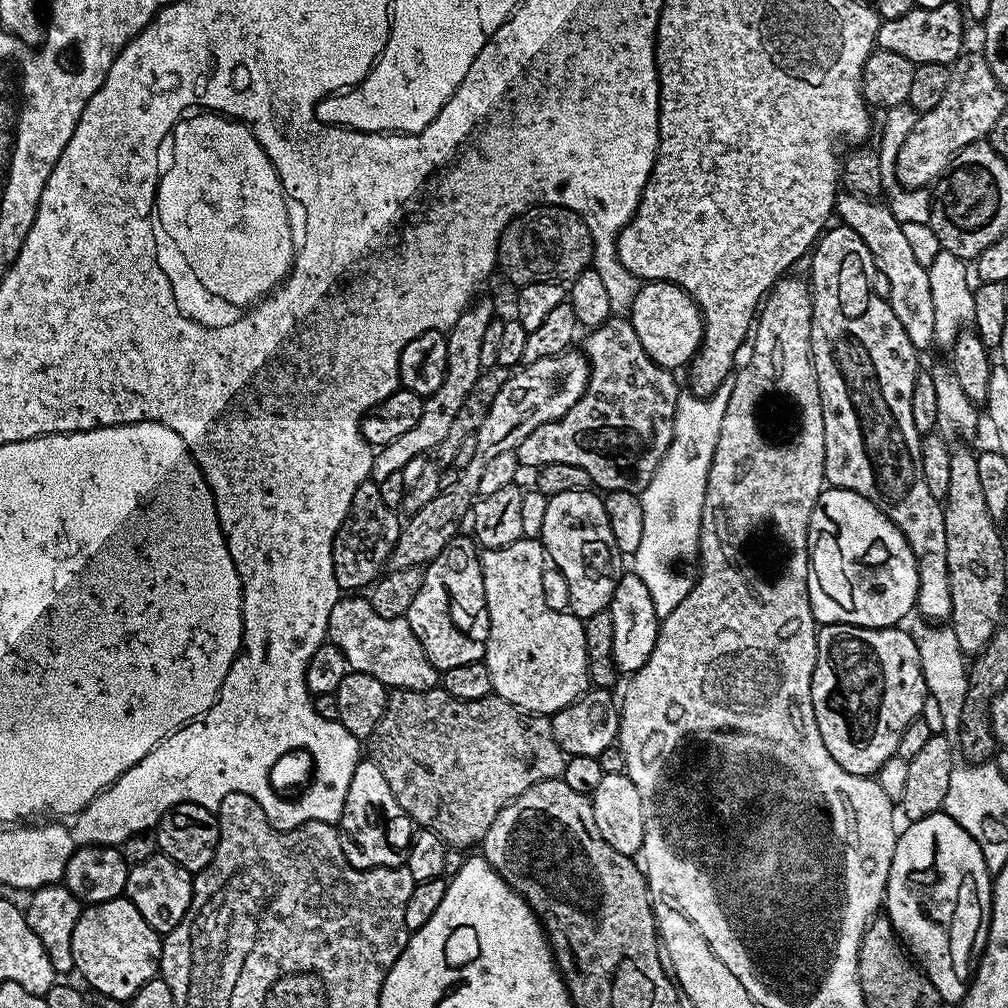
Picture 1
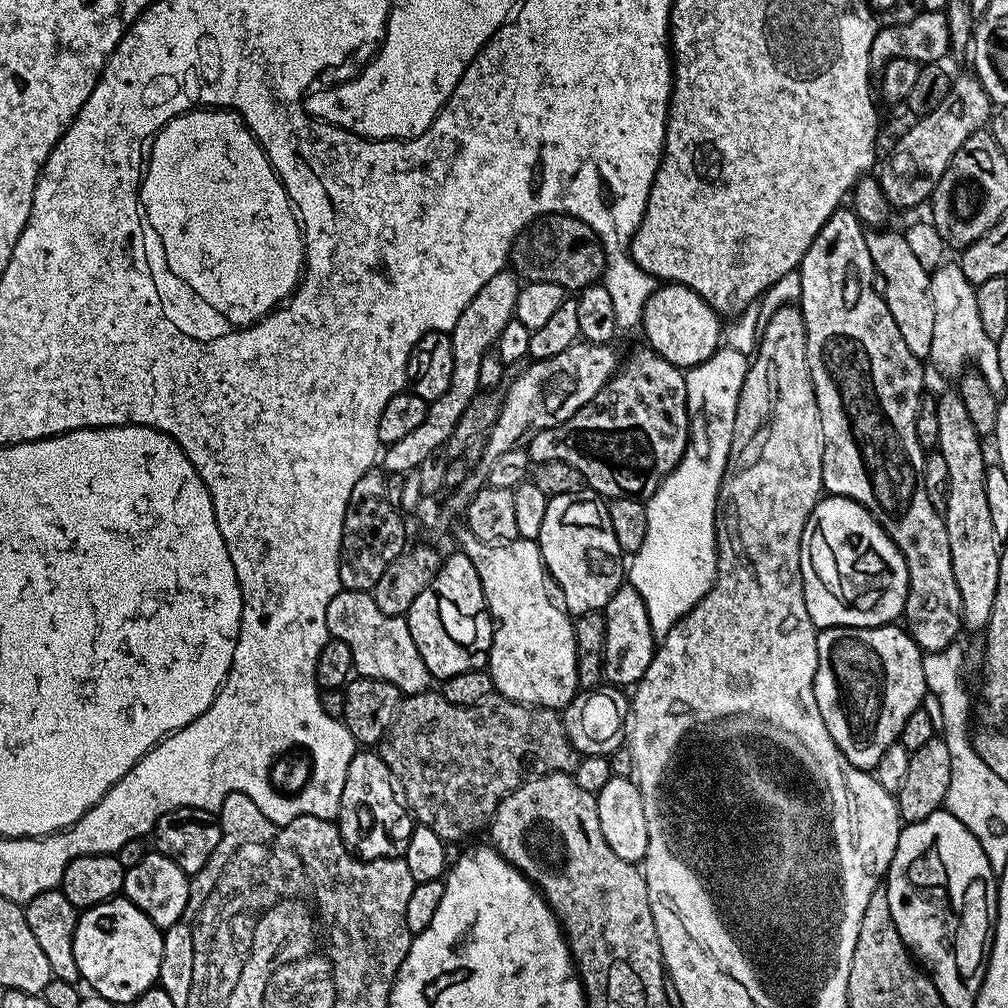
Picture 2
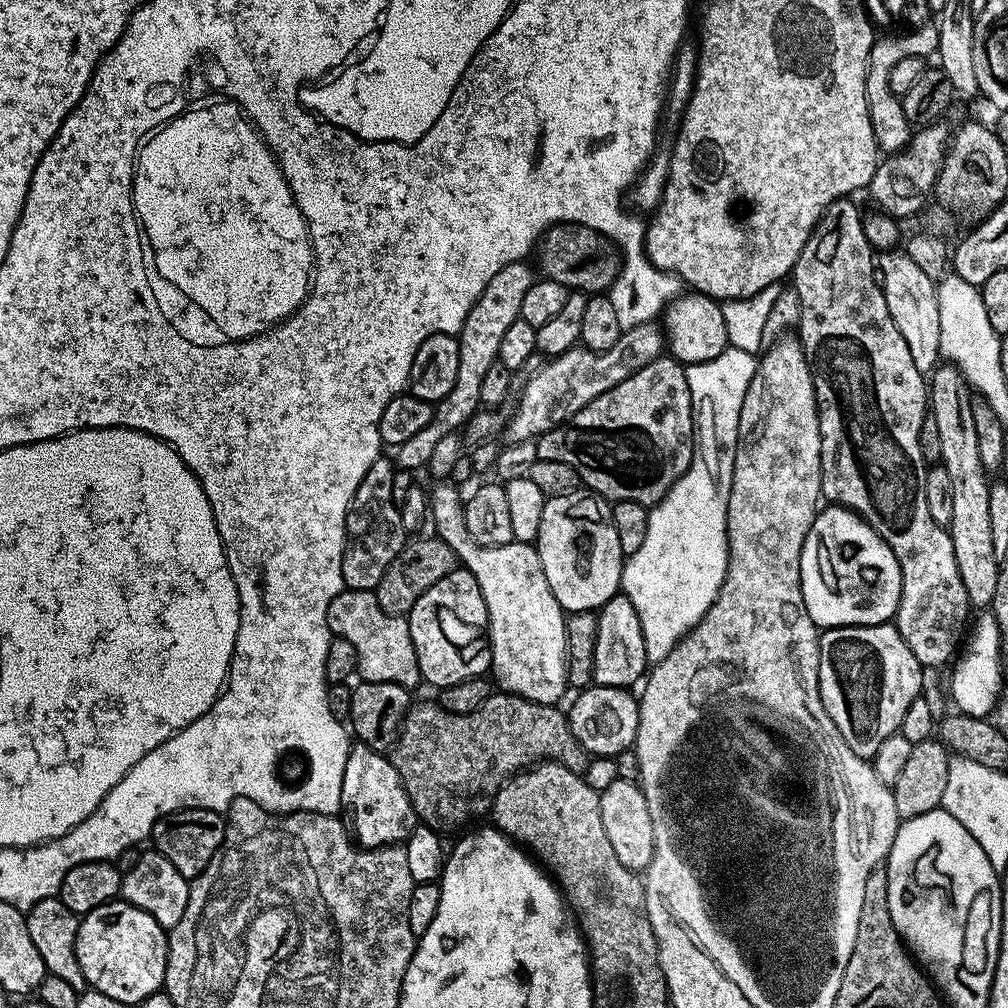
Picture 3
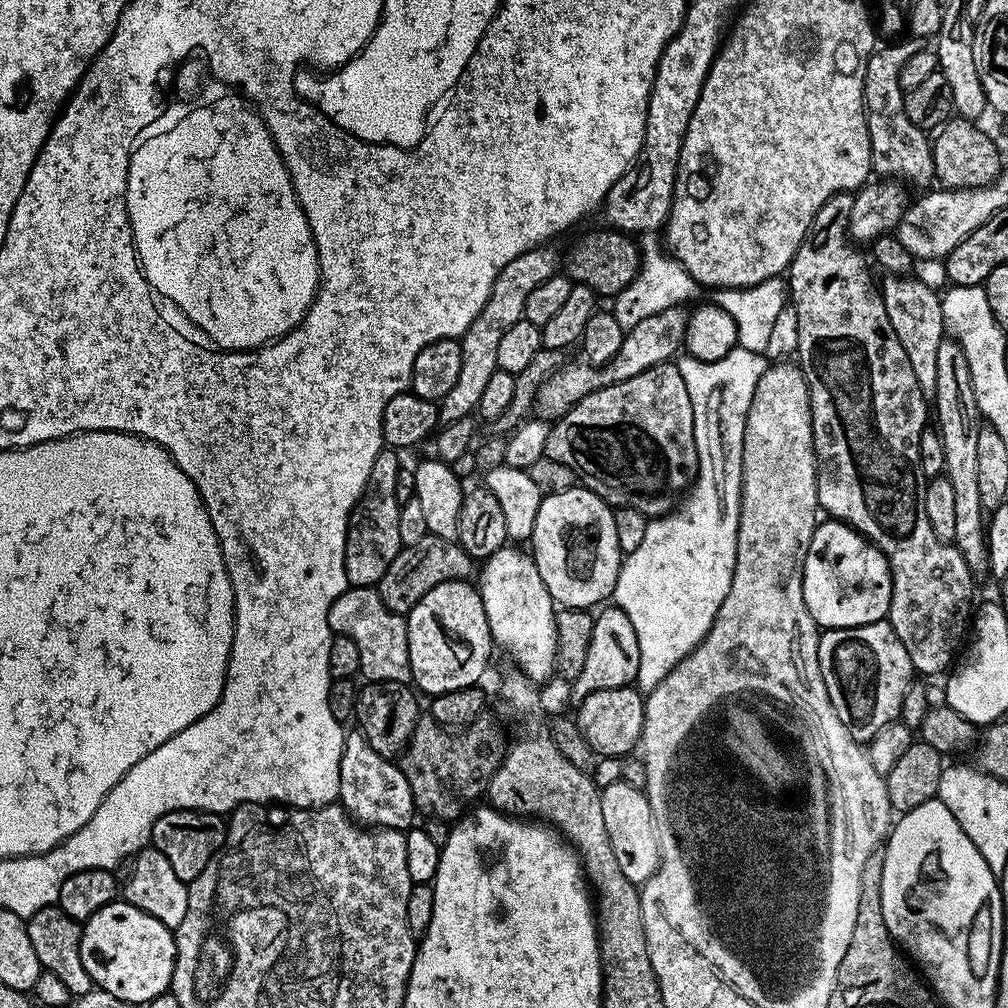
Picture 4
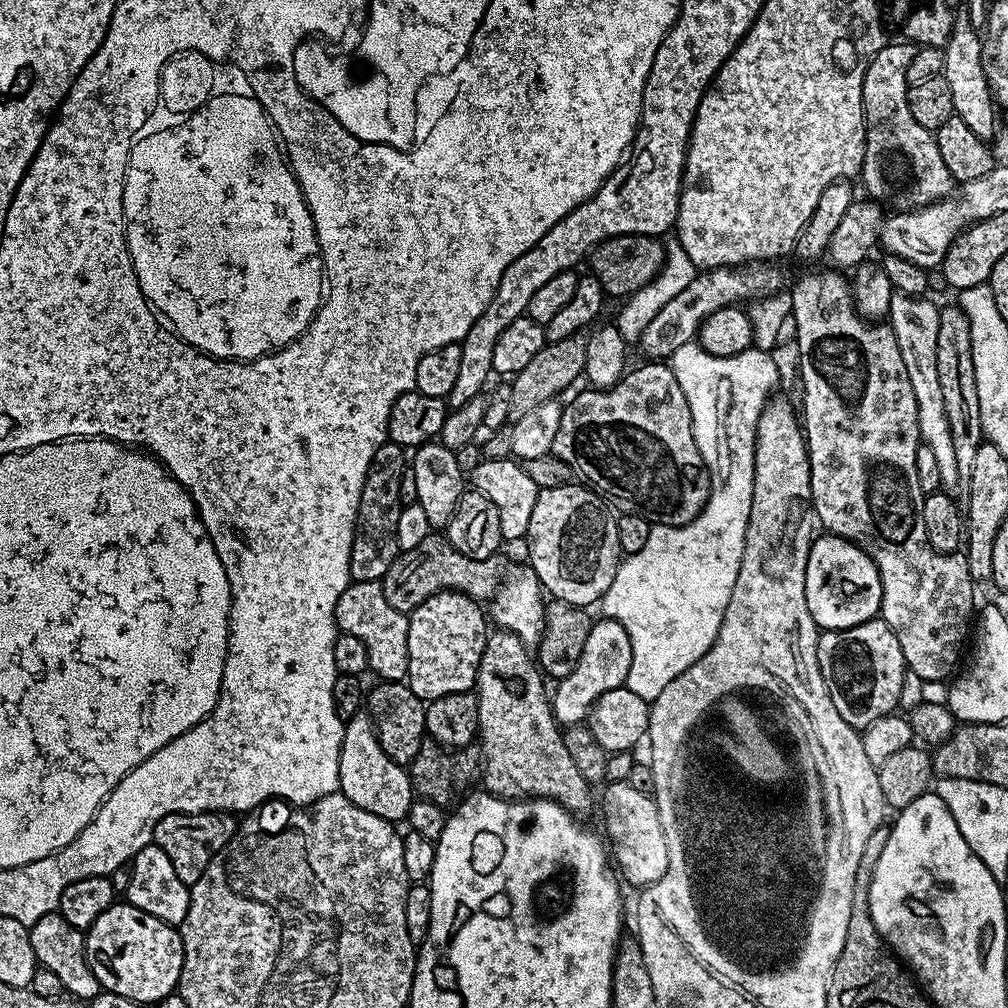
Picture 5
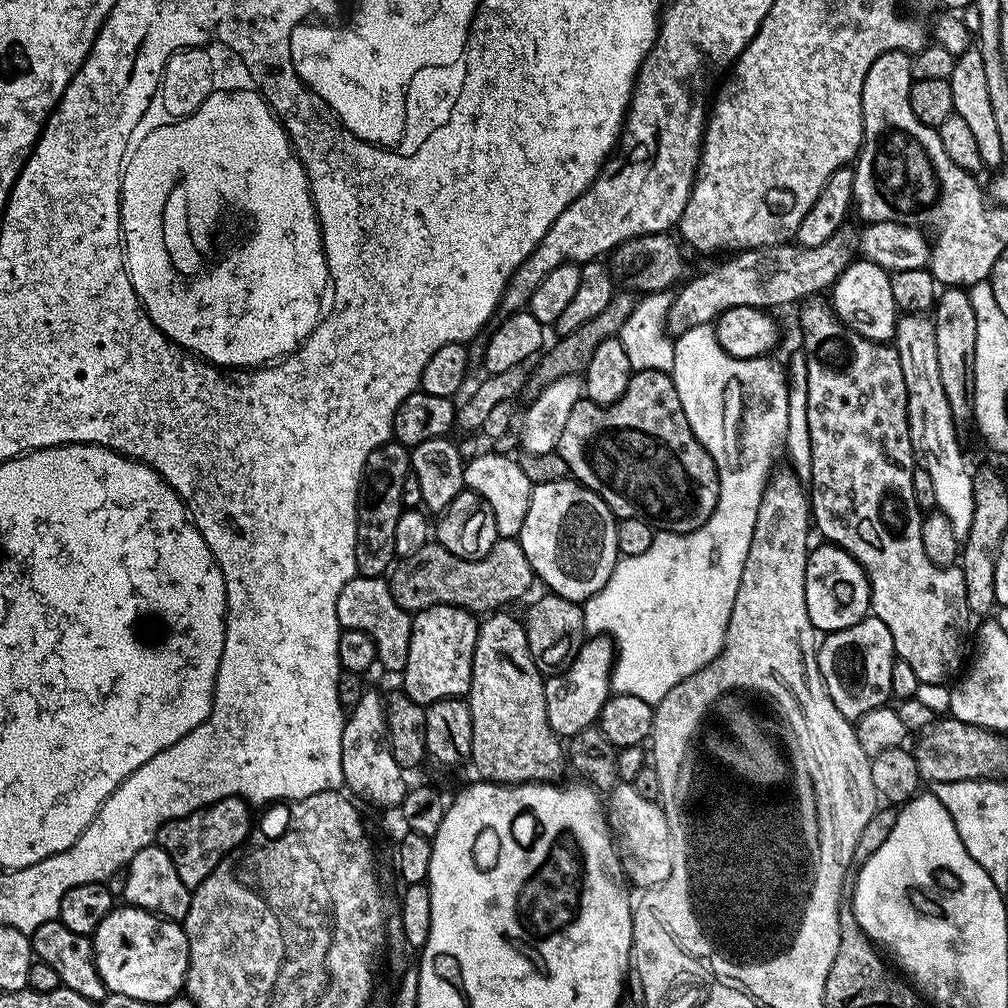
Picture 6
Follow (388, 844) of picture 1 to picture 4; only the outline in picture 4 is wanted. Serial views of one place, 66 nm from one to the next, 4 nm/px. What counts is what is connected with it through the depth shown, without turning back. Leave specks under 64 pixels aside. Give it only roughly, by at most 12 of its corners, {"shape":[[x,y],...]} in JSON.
{"shape":[[344,738],[338,800],[353,820],[407,830],[418,812],[399,763]]}

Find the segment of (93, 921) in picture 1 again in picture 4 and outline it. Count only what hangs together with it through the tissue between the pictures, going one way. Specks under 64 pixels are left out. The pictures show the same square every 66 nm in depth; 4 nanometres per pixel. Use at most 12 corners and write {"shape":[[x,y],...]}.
{"shape":[[123,898],[83,921],[93,985],[147,1006],[172,987],[173,929]]}

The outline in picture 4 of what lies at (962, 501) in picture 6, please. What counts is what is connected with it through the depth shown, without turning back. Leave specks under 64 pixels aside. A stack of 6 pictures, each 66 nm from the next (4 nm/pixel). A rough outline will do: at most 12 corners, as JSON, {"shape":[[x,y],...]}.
{"shape":[[890,274],[880,293],[895,336],[935,397],[941,297],[915,278]]}

